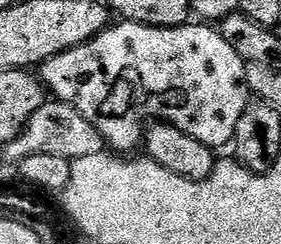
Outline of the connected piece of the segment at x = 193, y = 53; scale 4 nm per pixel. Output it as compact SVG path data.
M122 20L121 25L112 24L109 28L99 34L95 39L83 43L79 47L71 47L59 55L55 55L50 61L46 61L40 66L39 77L42 82L51 90L52 96L56 100L64 101L66 105L73 105L79 112L88 118L97 130L105 137L106 146L110 150L117 151L121 145L121 129L125 133L140 134L150 123L164 123L179 127L187 135L191 135L199 143L203 143L209 149L221 151L225 144L232 142L237 136L239 121L243 119L245 112L251 104L251 90L249 87L249 69L247 62L241 57L239 51L235 49L224 38L222 30L209 23L190 23L179 27L151 27L150 25L140 25L134 21Z

